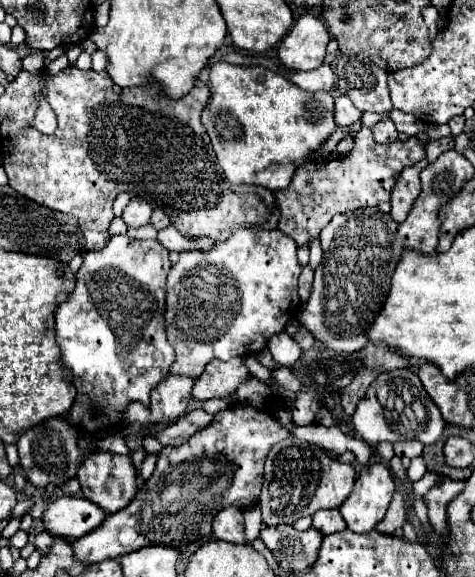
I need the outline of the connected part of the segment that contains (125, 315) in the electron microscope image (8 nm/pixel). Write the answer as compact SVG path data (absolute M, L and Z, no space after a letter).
M114 235L98 251L84 253L80 271L76 273L76 289L66 303L56 311L56 343L62 349L64 365L72 371L72 383L78 391L70 423L84 431L100 431L118 427L124 409L132 401L148 405L150 391L166 377L176 359L172 345L166 339L164 297L166 277L170 271L168 251L158 241L138 241L124 235Z

